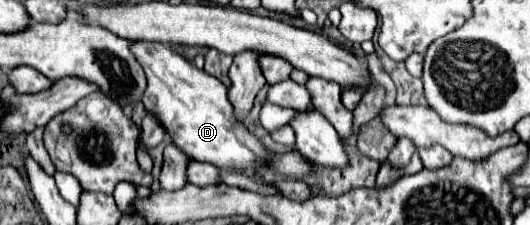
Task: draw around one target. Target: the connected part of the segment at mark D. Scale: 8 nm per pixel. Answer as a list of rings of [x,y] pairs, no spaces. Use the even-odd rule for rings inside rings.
[[[135,42],[131,52],[147,74],[147,90],[141,100],[147,114],[163,124],[169,140],[183,154],[237,172],[247,172],[249,168],[257,170],[263,158],[271,156],[265,152],[263,144],[235,120],[233,106],[227,100],[227,88],[221,80],[195,68],[193,62],[185,60],[167,44]]]

